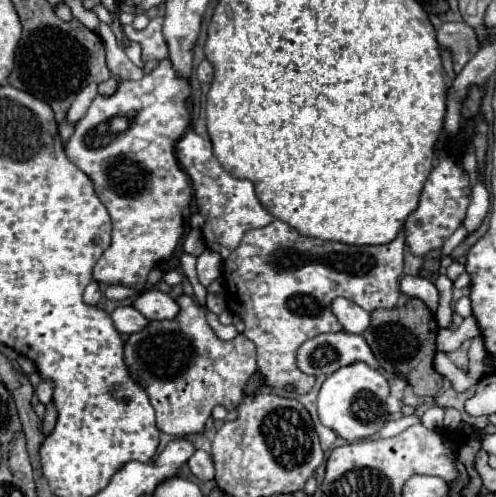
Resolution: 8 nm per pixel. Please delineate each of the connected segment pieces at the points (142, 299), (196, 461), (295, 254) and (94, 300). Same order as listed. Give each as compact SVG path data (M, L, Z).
M144 291L134 299L134 307L150 321L164 321L174 319L180 313L180 305L176 299L162 291Z
M198 449L198 451L190 457L188 467L190 467L190 471L192 471L200 481L212 481L212 479L214 479L214 463L212 463L212 457L210 457L206 451L202 451L202 449Z
M274 219L270 225L260 229L250 229L244 233L240 245L230 253L224 263L224 289L228 309L238 315L246 329L244 335L256 343L258 349L258 375L268 387L294 387L294 393L310 393L316 377L304 375L296 367L298 347L322 333L342 331L336 315L332 313L332 301L336 297L346 297L356 301L362 309L372 313L374 309L392 309L398 301L398 281L404 265L404 233L400 233L392 243L386 245L344 245L322 239L312 239L300 235L296 229L288 227L284 221Z
M92 281L92 283L86 287L86 291L84 291L84 303L88 303L88 305L98 305L100 295L102 295L102 293L100 293L98 283Z

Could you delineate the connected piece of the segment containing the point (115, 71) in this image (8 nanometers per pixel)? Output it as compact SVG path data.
M100 25L100 31L98 31L102 43L104 43L104 49L106 49L106 63L108 63L108 69L112 71L112 77L116 77L118 81L138 81L144 73L140 67L136 67L128 57L126 53L122 51L122 47L116 43L114 39L114 33L110 31L108 25Z

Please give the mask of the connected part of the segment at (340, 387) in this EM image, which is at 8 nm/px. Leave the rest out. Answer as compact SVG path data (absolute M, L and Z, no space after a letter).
M354 363L334 371L320 387L318 393L318 417L320 423L332 429L344 441L366 439L378 433L388 421L390 413L386 409L388 381L382 373L368 367L366 363Z

